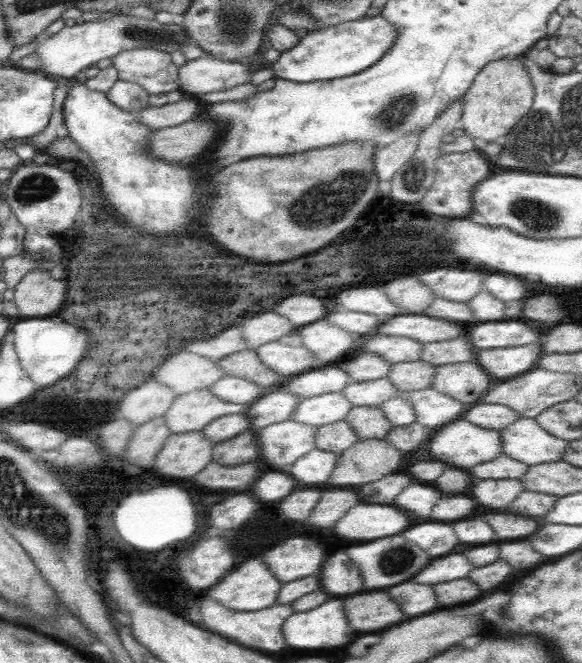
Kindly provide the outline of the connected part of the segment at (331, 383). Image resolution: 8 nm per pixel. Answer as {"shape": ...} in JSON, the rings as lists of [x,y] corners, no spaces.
{"shape":[[[321,368],[313,369],[293,376],[285,388],[291,392],[298,400],[320,396],[329,392],[340,392],[350,383],[345,369],[341,368]]]}

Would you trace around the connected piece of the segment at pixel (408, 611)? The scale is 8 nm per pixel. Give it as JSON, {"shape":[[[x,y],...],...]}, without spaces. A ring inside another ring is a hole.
{"shape":[[[403,582],[403,584],[391,586],[387,594],[393,598],[393,602],[401,606],[401,612],[405,614],[402,620],[419,616],[419,614],[427,614],[433,608],[437,608],[433,586],[427,586],[427,584]]]}

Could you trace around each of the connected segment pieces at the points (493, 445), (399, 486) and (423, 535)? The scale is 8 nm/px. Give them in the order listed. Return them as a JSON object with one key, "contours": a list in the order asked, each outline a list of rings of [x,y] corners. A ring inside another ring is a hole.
{"contours":[[[[455,420],[434,430],[429,438],[427,450],[435,461],[445,463],[449,467],[467,470],[471,466],[494,460],[501,453],[501,437],[499,431],[487,430],[485,427],[474,426],[465,420]]],[[[391,474],[385,476],[377,482],[365,484],[365,486],[357,486],[357,494],[359,498],[363,498],[369,504],[392,504],[393,498],[409,484],[416,482],[413,478],[405,476],[405,474]]],[[[427,522],[427,524],[417,524],[415,528],[409,528],[403,538],[407,542],[419,544],[431,558],[443,557],[449,552],[453,552],[457,538],[455,532],[449,524],[437,524],[437,522]]]]}

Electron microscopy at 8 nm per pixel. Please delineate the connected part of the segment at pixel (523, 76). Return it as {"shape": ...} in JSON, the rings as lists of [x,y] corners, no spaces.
{"shape":[[[519,57],[497,59],[481,67],[461,100],[459,128],[473,140],[493,142],[509,133],[511,127],[527,114],[533,100],[533,85]]]}

